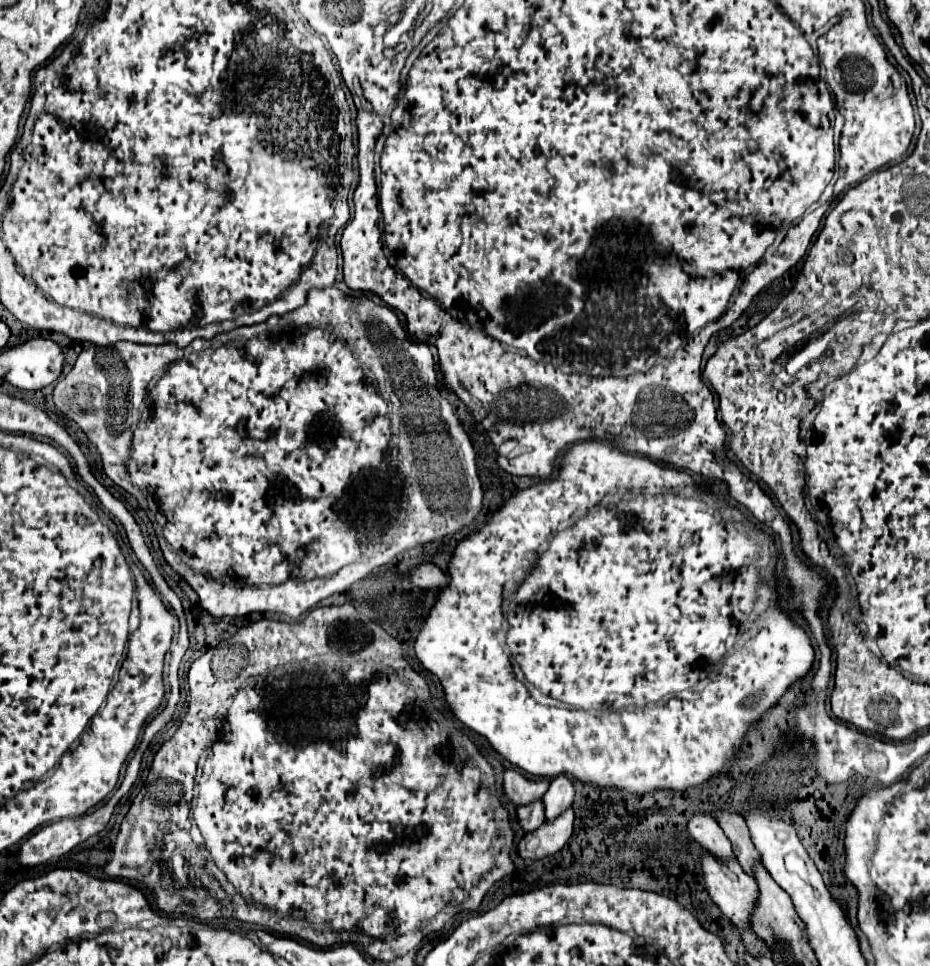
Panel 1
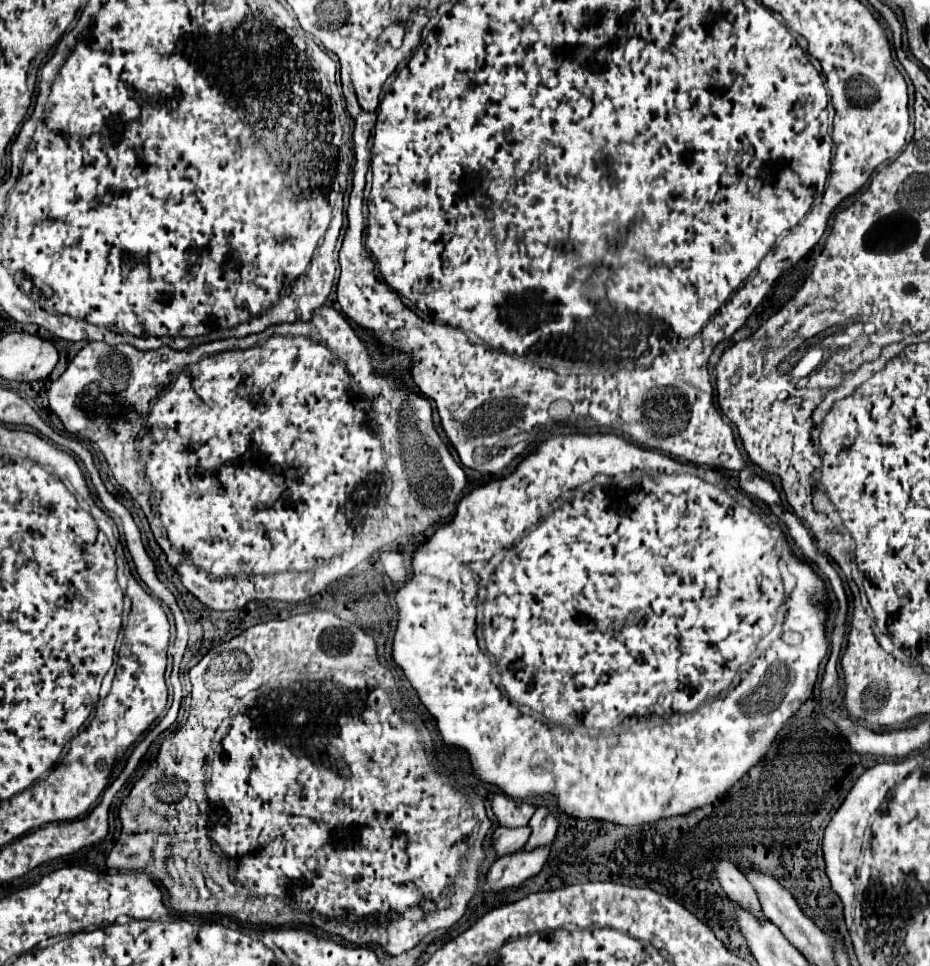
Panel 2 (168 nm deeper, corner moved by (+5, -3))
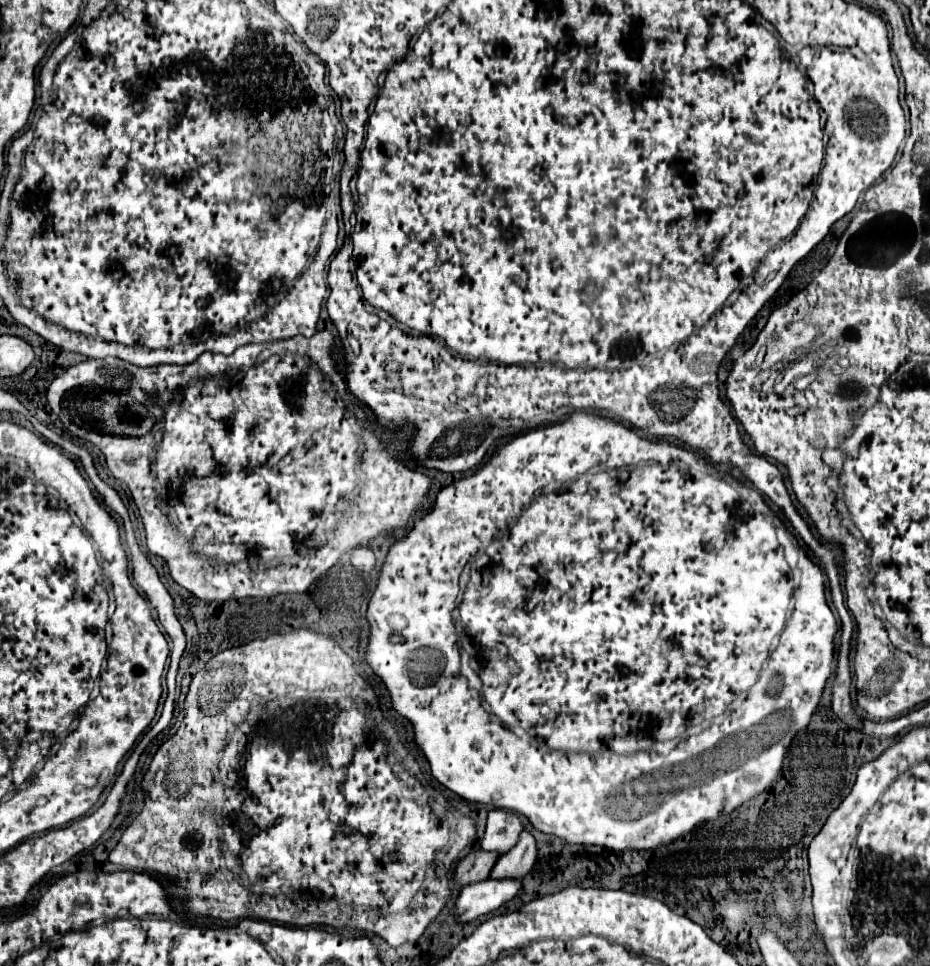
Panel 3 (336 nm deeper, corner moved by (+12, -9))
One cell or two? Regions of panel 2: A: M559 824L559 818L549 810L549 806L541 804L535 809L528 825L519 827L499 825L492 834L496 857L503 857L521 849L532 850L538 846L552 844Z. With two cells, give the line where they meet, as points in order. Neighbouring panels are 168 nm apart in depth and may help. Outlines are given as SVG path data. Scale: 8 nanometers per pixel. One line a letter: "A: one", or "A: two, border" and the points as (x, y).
A: two, border (528, 825), (530, 834), (524, 843), (524, 848)

